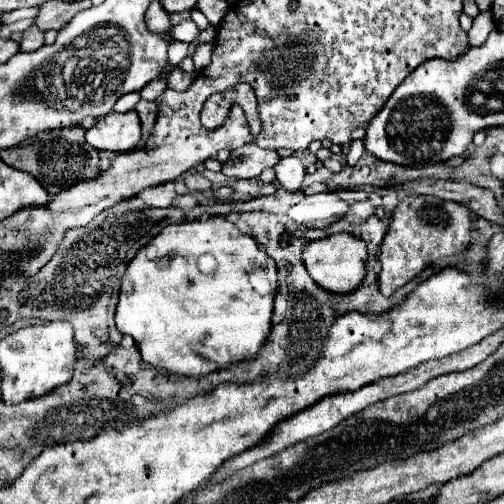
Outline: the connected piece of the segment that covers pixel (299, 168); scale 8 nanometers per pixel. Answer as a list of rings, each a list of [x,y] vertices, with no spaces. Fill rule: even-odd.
[[[291,155],[291,157],[283,157],[275,167],[275,177],[277,181],[289,189],[289,191],[297,191],[303,183],[303,177],[305,177],[305,169],[303,169],[303,163],[299,157]]]

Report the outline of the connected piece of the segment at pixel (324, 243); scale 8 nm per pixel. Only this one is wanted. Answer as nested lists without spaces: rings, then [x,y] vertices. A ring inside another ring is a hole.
[[[333,233],[329,237],[309,241],[303,247],[303,263],[309,271],[309,275],[313,277],[313,281],[317,281],[323,289],[327,289],[331,293],[347,295],[347,293],[353,293],[361,285],[361,281],[367,273],[367,267],[365,267],[367,243],[351,233]]]

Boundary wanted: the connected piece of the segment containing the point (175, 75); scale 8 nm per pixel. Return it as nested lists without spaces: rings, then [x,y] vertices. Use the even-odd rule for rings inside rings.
[[[175,65],[171,69],[169,79],[167,79],[167,89],[185,91],[191,83],[193,83],[193,75],[191,73],[183,73],[183,69],[179,65]]]

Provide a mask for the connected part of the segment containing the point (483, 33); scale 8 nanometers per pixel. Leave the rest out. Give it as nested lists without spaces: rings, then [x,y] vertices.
[[[479,13],[469,29],[469,45],[483,45],[487,41],[487,13]]]

